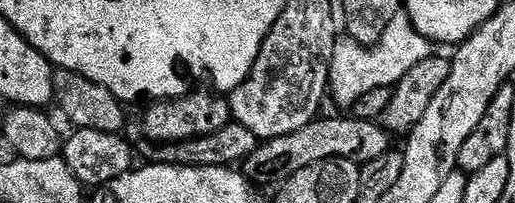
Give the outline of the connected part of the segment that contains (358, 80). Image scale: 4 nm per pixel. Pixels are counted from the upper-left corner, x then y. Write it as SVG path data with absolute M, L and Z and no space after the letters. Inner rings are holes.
M397 19L391 22L388 32L389 41L392 48L399 48L398 61L389 61L382 54L383 46L381 44L365 49L358 45L356 39L347 35L339 36L335 43L335 50L332 51L332 63L330 64L328 89L332 97L335 97L340 104L352 107L356 103L356 99L360 99L360 95L364 95L368 91L397 85L400 79L404 79L404 75L408 75L408 71L412 71L412 67L417 61L431 56L432 53L431 42L419 35L414 26L406 19ZM346 81L350 84L350 89L346 89Z

